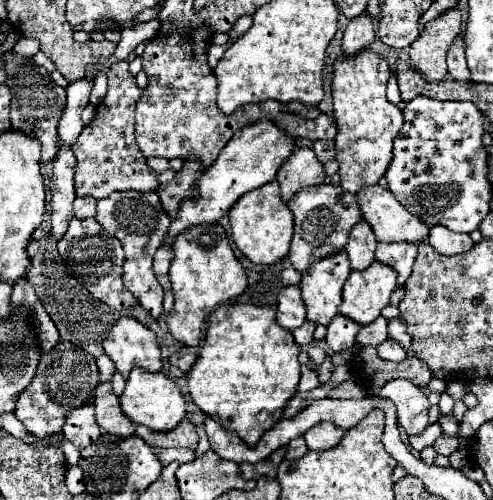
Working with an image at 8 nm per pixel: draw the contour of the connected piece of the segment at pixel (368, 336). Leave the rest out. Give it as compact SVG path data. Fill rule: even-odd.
M378 317L376 321L372 321L372 325L364 325L358 331L356 343L358 345L380 345L384 343L384 339L388 339L388 321L384 317Z

